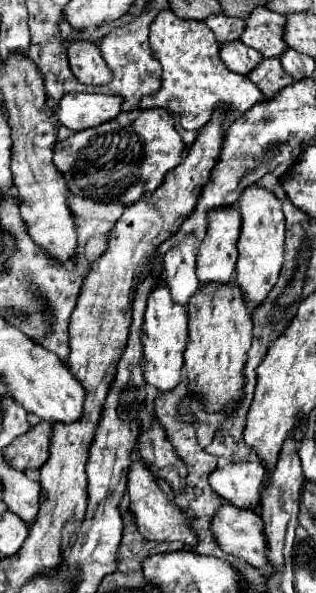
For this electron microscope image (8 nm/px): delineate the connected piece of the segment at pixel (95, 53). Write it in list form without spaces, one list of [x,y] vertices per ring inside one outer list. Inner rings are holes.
[[[75,41],[67,47],[67,57],[73,75],[85,85],[107,85],[111,81],[111,69],[107,67],[101,51],[95,43]]]

